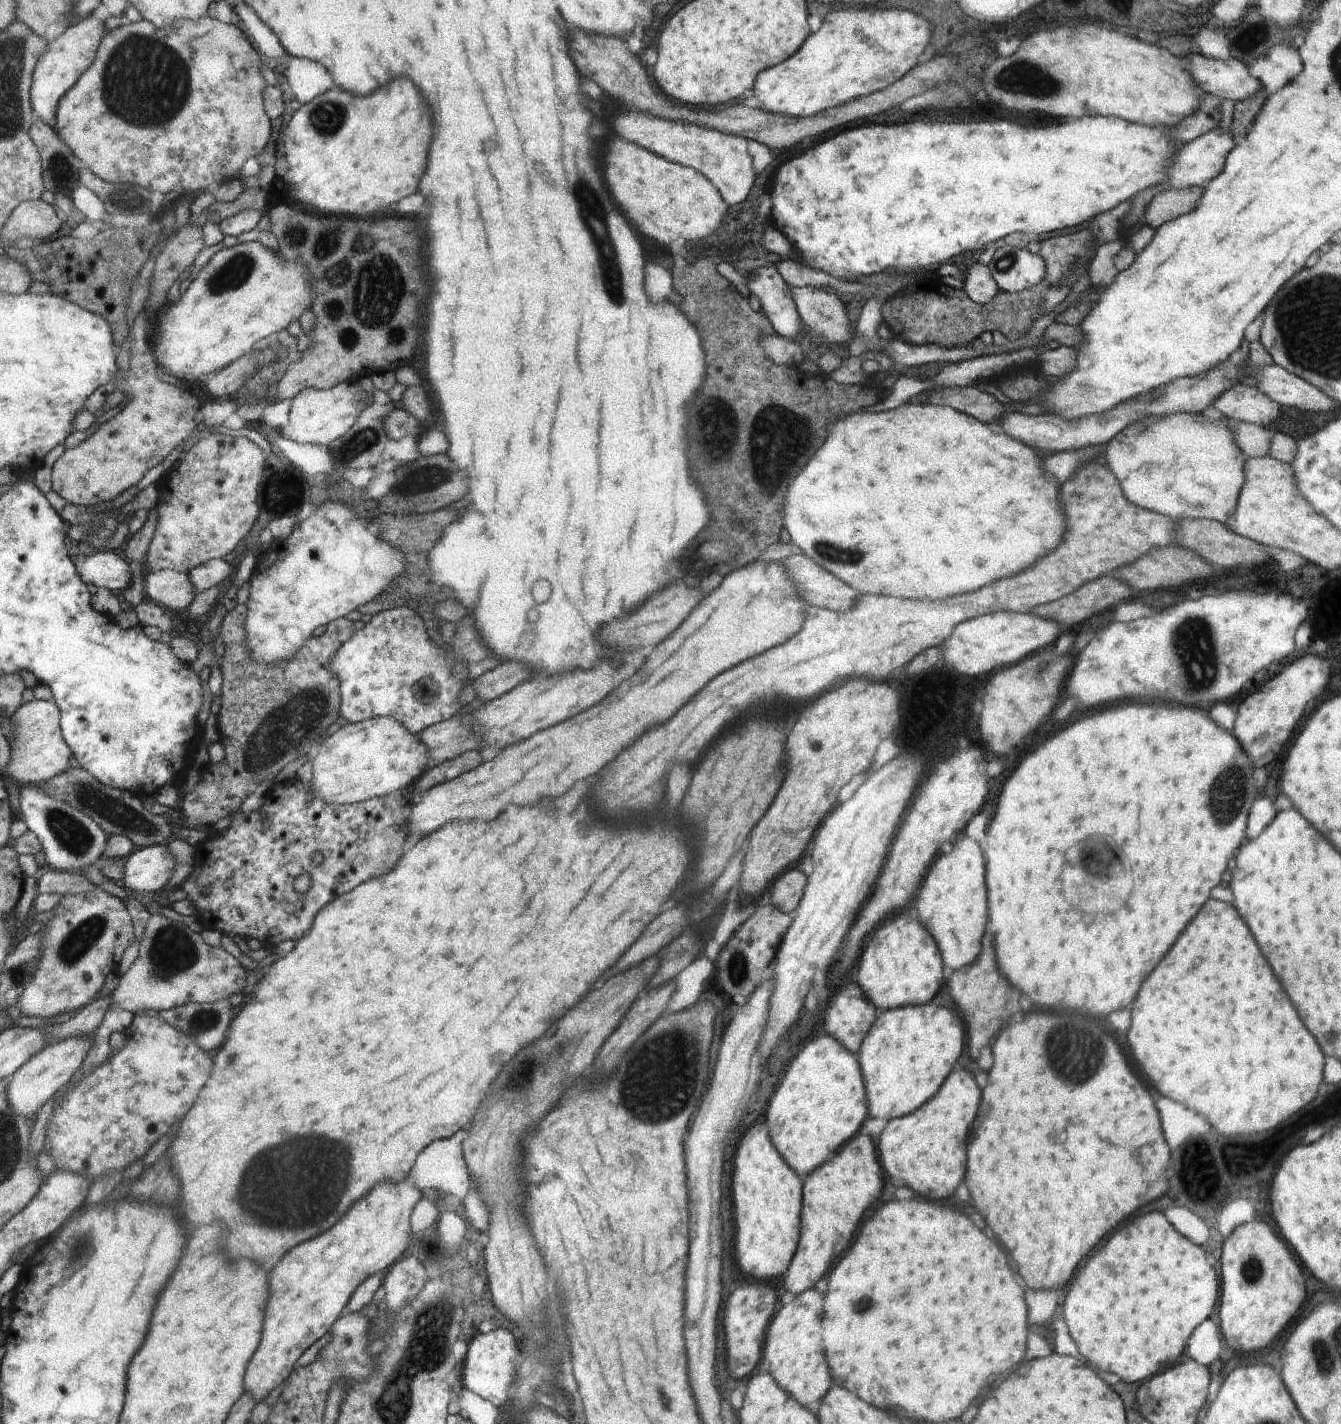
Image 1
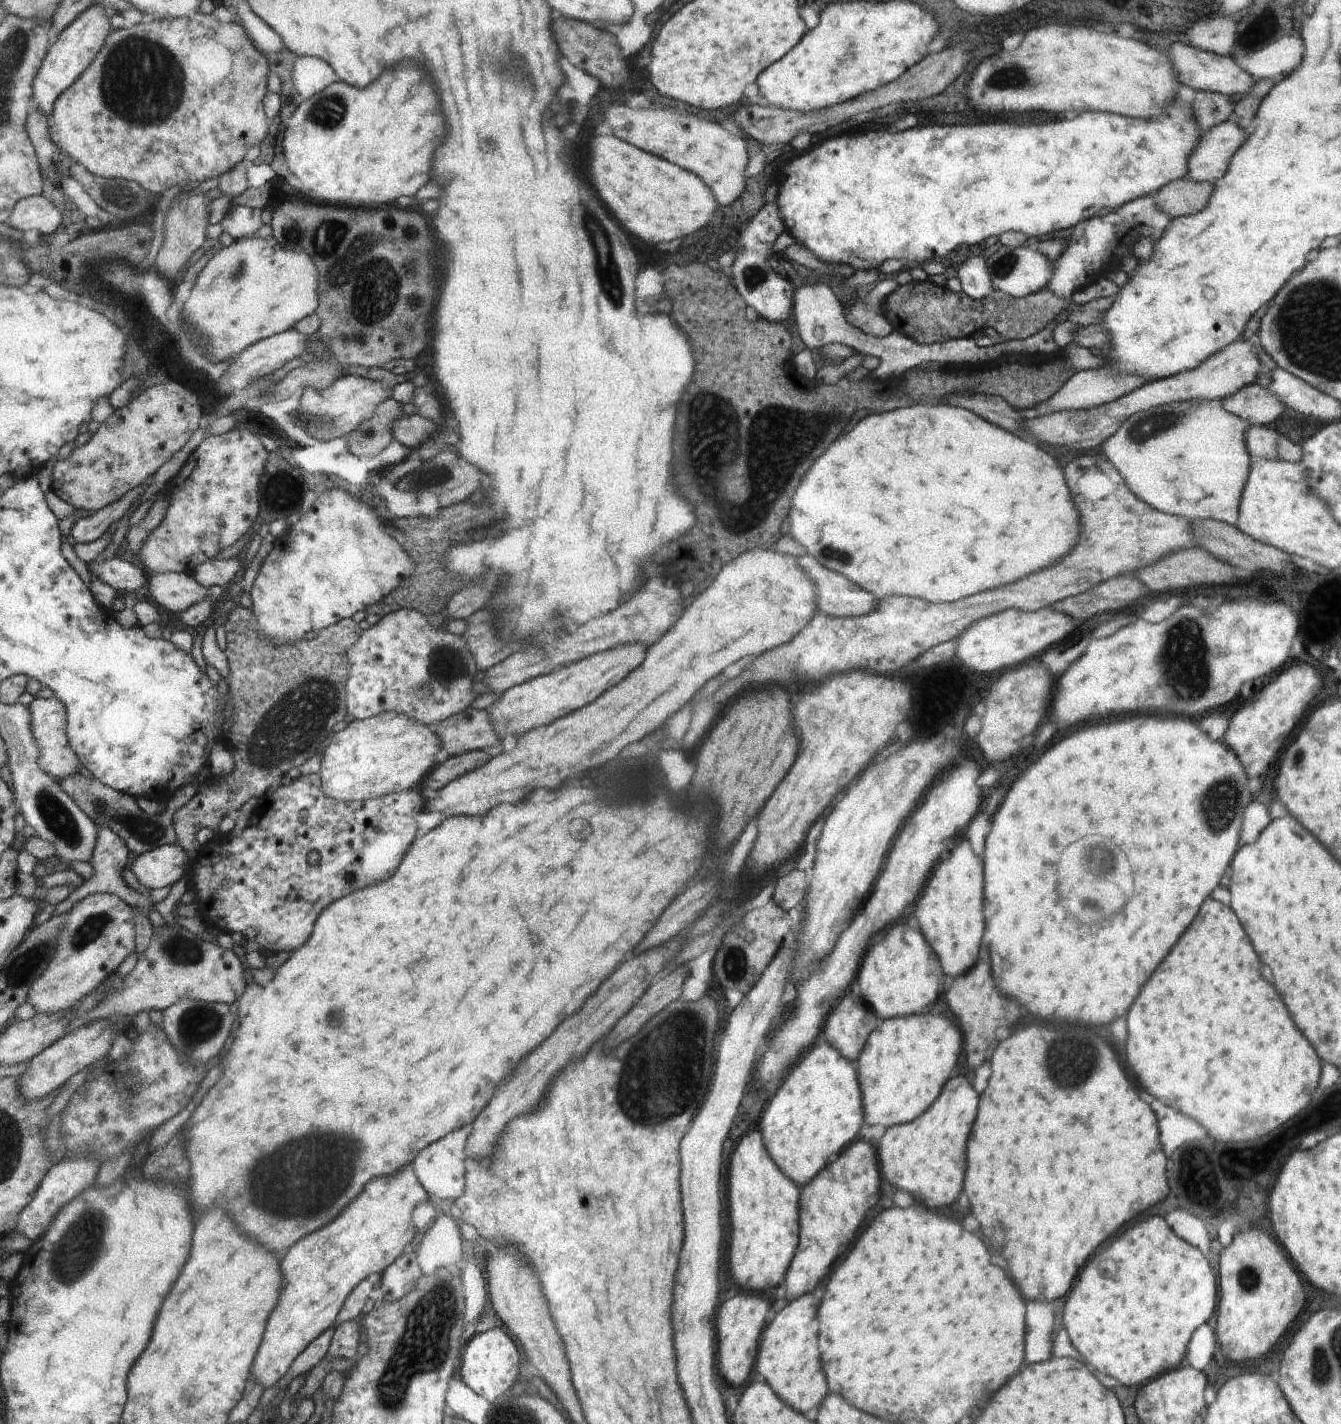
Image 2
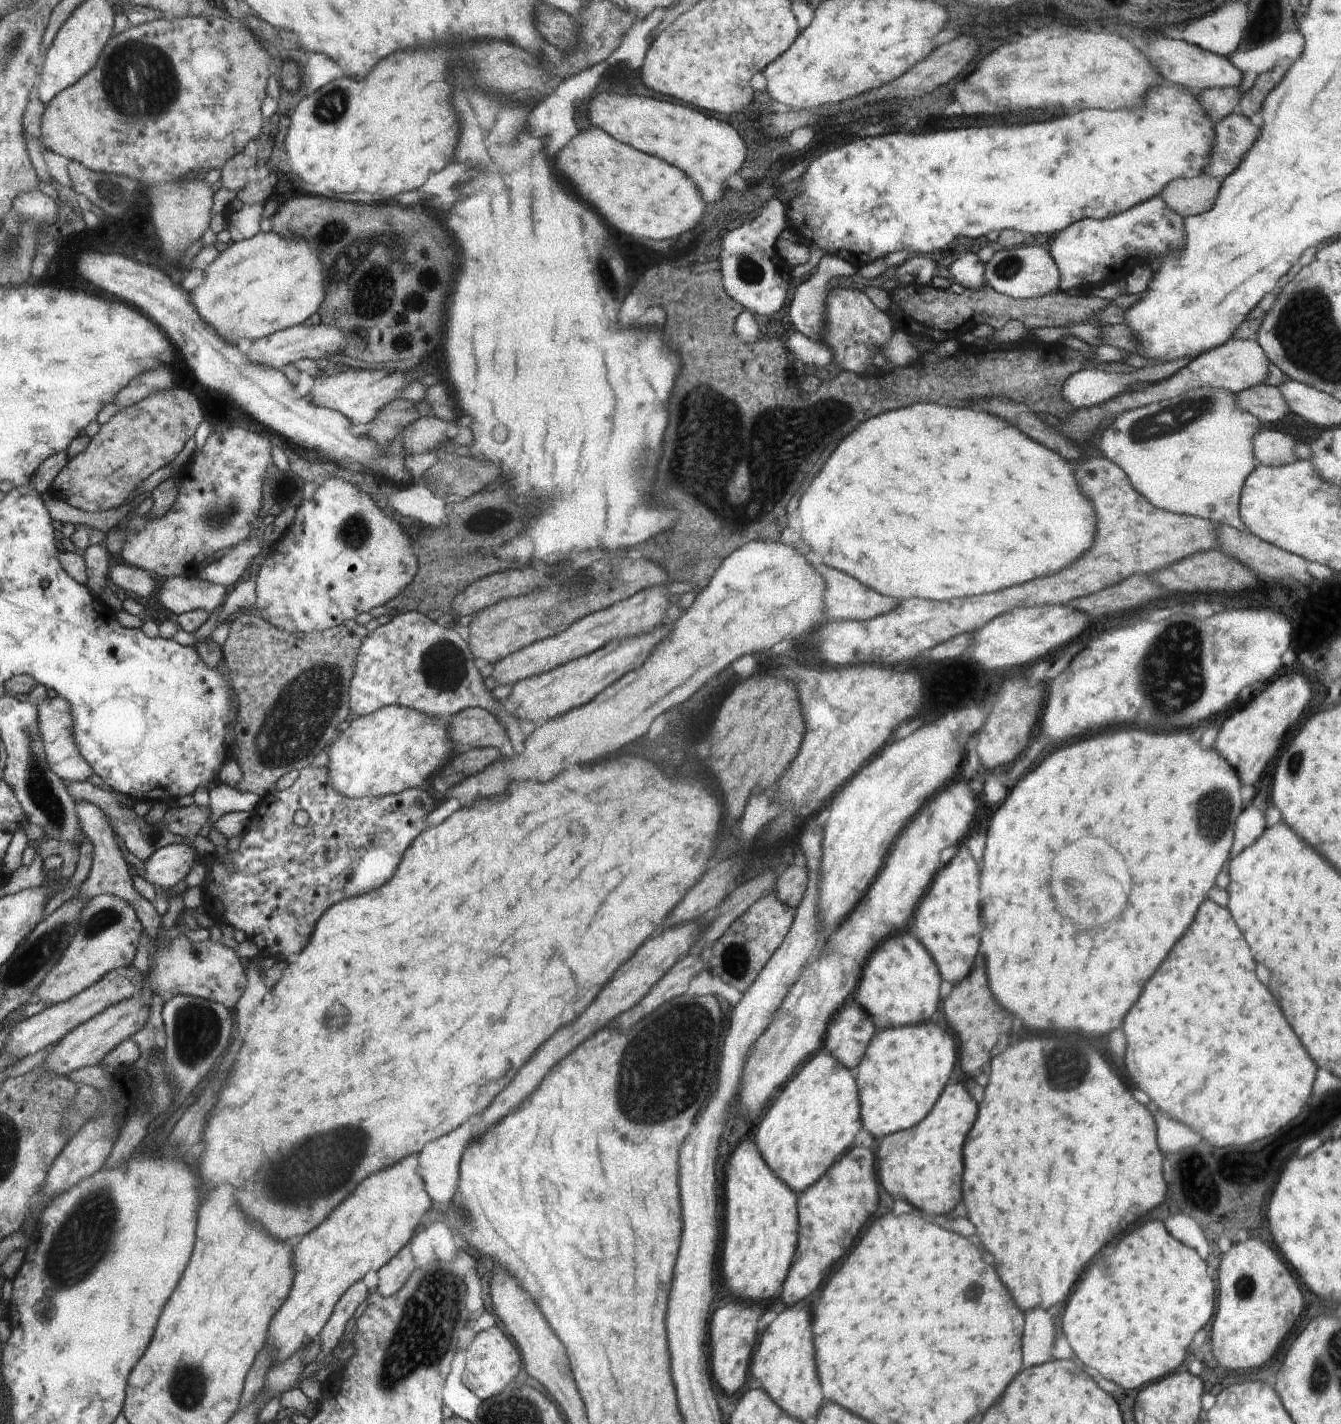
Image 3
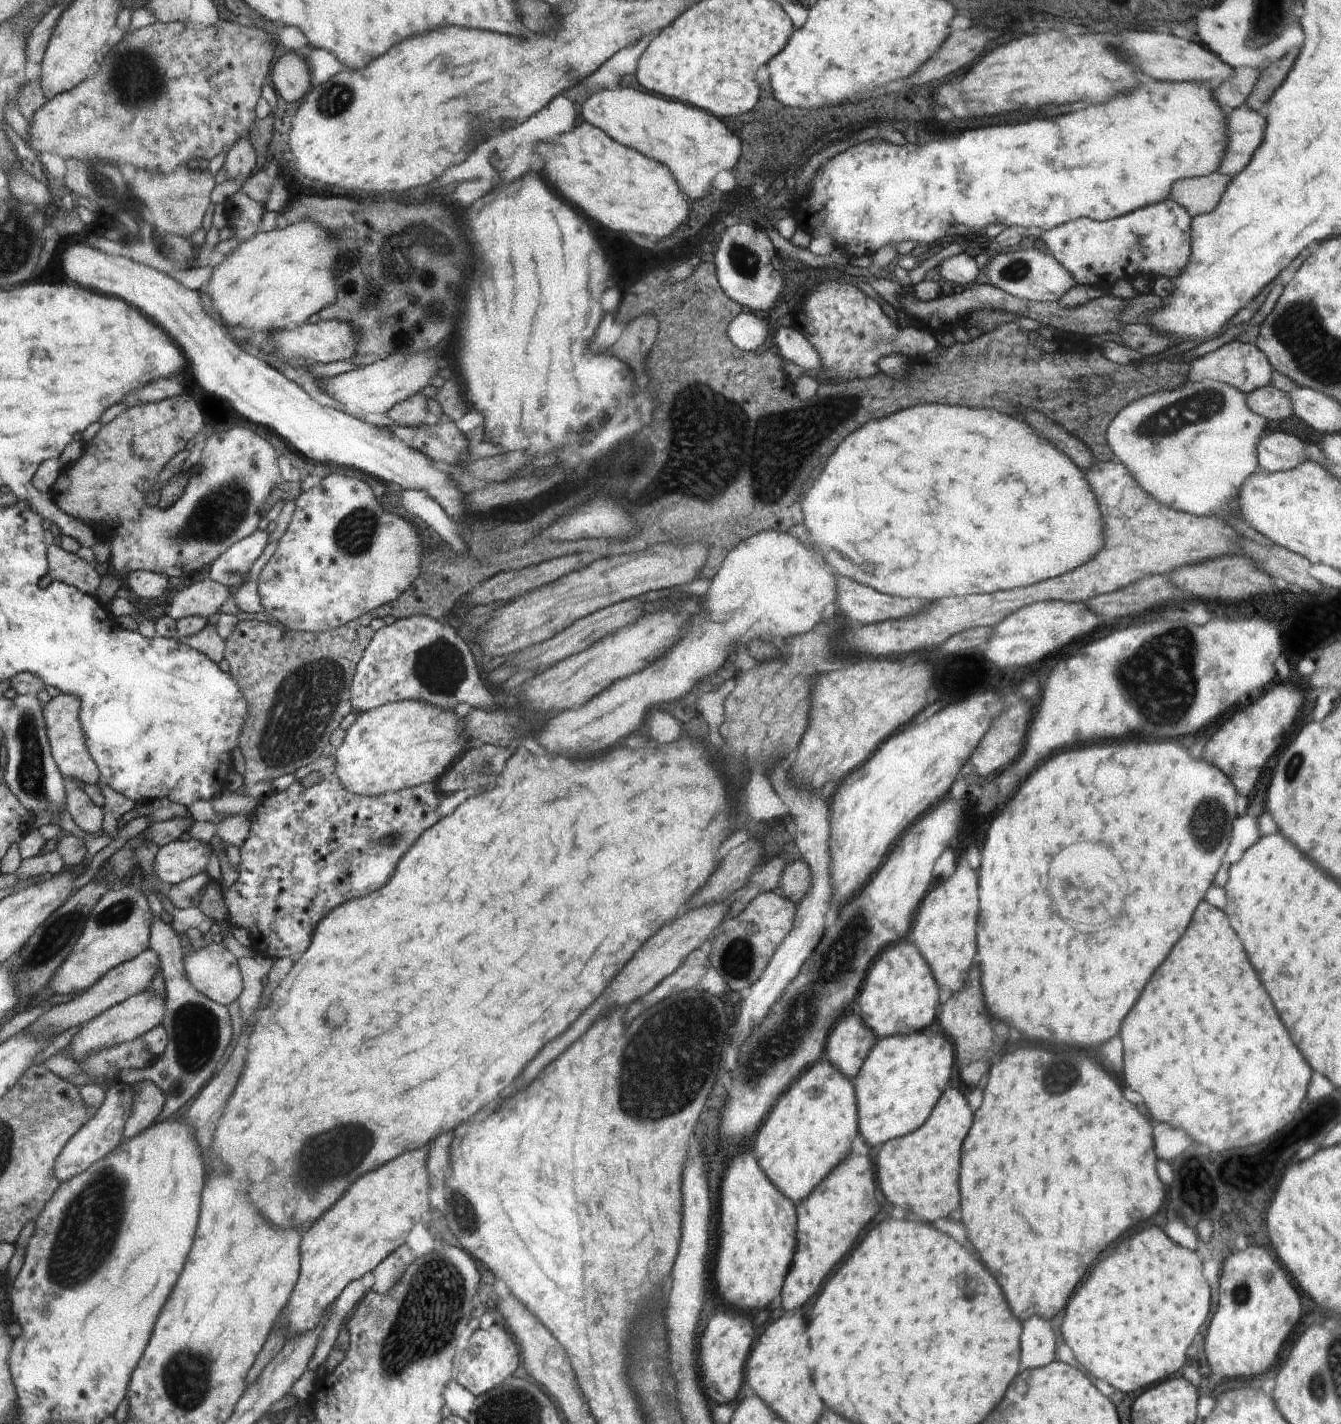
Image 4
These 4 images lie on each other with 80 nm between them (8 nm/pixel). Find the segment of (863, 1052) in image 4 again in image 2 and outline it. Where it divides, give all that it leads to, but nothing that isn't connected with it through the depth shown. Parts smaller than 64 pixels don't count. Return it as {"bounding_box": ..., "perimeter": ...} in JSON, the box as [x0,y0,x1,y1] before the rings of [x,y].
{"bounding_box":[823,987,880,1061],"perimeter":[[[851,987],[830,1012],[823,1040],[834,1046],[846,1060],[858,1061],[868,1036],[878,1027],[880,1019],[863,997]]]}

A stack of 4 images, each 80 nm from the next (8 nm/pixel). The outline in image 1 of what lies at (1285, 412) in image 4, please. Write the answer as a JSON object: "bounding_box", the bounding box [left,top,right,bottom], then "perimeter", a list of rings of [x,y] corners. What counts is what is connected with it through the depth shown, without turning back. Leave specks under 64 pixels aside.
{"bounding_box":[1210,384,1281,427],"perimeter":[[[1234,384],[1222,392],[1210,407],[1210,412],[1228,420],[1243,421],[1265,427],[1280,416],[1281,406],[1272,402],[1256,386]]]}

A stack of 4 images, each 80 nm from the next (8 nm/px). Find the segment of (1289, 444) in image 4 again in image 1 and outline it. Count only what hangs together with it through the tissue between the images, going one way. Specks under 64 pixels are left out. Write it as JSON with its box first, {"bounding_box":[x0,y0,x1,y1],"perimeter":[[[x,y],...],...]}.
{"bounding_box":[1228,421,1270,457],"perimeter":[[[1243,421],[1228,422],[1234,442],[1245,457],[1267,457],[1270,438],[1264,427]]]}

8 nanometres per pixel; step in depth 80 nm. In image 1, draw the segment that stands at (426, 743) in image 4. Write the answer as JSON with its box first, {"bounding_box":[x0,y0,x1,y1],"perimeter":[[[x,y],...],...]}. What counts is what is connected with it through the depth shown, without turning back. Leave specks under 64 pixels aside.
{"bounding_box":[309,718,428,805],"perimeter":[[[374,718],[358,723],[344,723],[334,734],[324,737],[316,748],[315,755],[309,757],[312,763],[310,788],[328,804],[350,805],[369,801],[371,798],[386,797],[394,790],[410,786],[426,770],[428,748],[418,740],[418,735],[410,734],[406,726],[394,718]]]}

